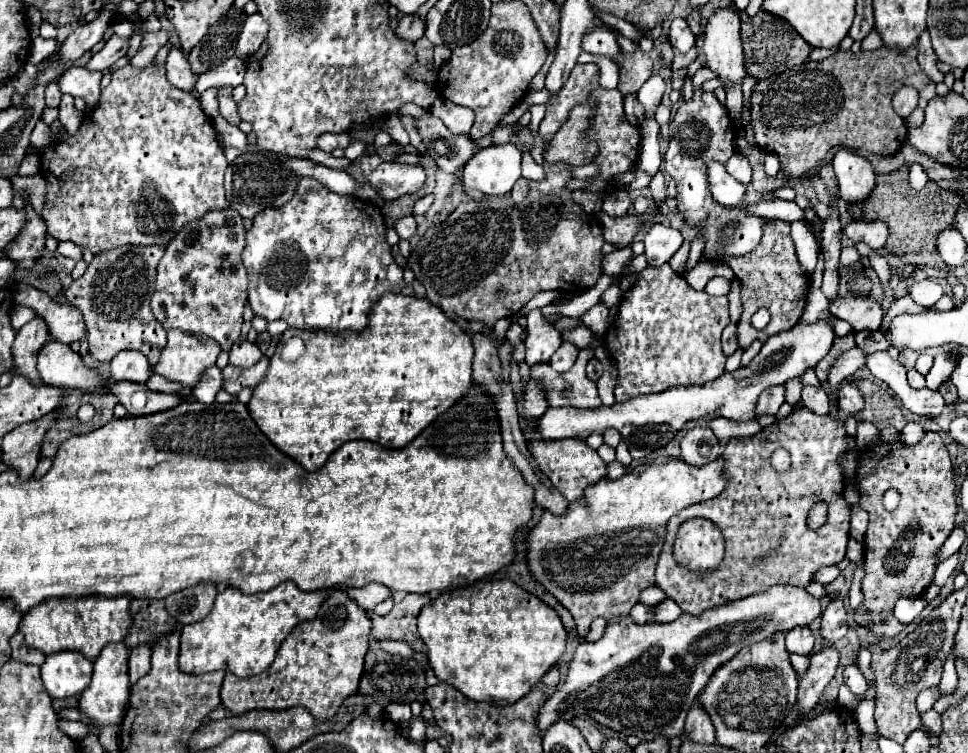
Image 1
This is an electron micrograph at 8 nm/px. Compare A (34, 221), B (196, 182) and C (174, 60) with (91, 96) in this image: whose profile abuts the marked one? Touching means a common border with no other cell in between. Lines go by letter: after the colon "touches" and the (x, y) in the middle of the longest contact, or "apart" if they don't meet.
A: apart
B: touches (97, 105)
C: apart

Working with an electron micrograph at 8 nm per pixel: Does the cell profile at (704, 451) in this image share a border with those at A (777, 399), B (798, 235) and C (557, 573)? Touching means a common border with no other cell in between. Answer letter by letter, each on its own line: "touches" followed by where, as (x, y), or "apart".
A: apart
B: apart
C: touches (698, 466)

